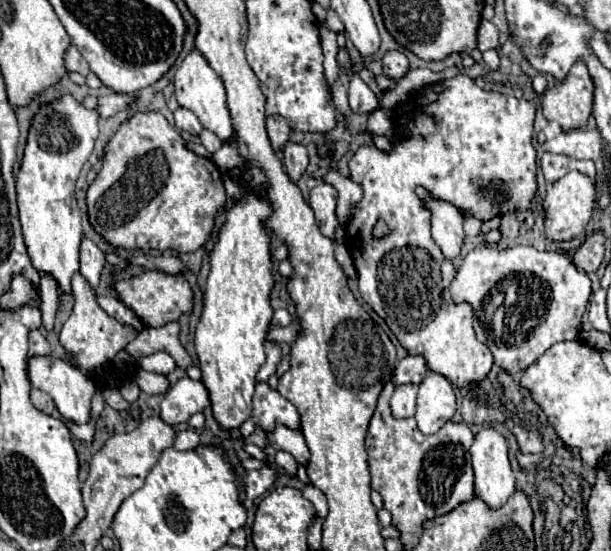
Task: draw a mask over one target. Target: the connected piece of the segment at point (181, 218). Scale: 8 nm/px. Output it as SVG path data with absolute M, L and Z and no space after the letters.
M160 111L136 113L120 125L106 143L102 169L86 193L90 223L108 243L124 249L174 249L178 253L192 253L208 241L214 215L224 201L226 191L218 167L190 151L188 141L176 133Z

